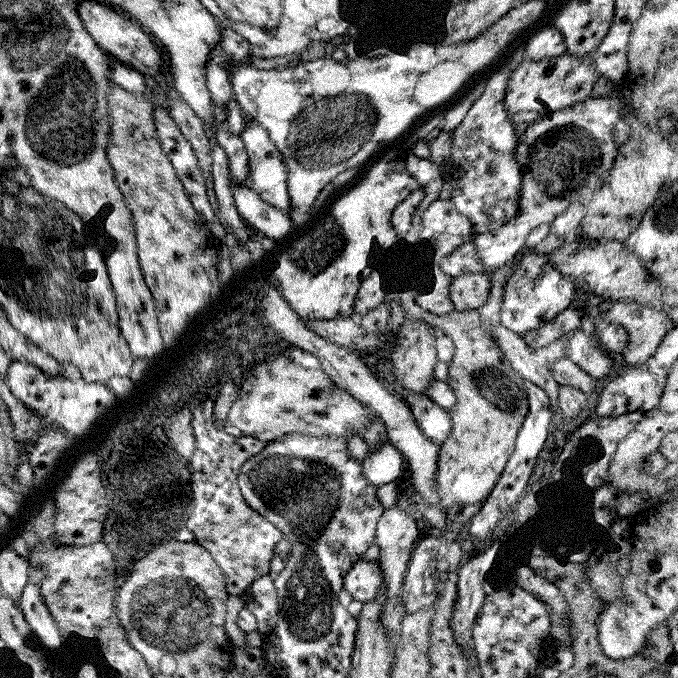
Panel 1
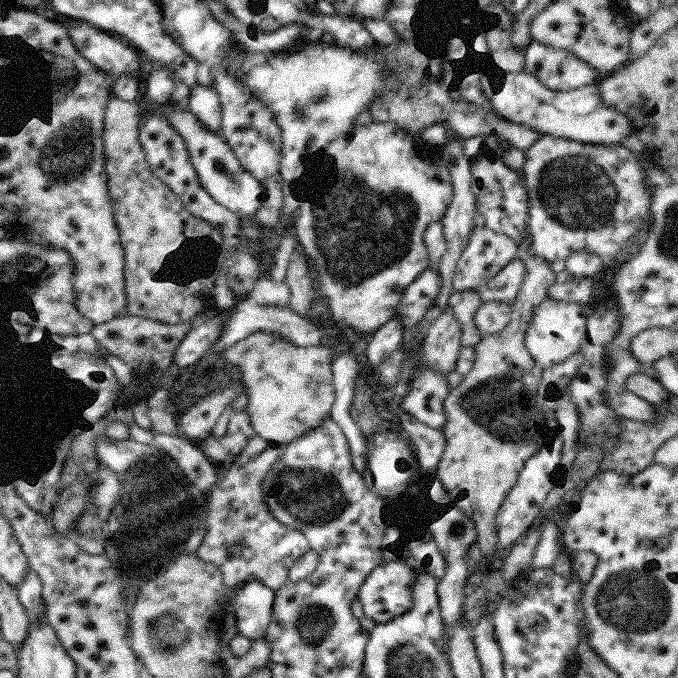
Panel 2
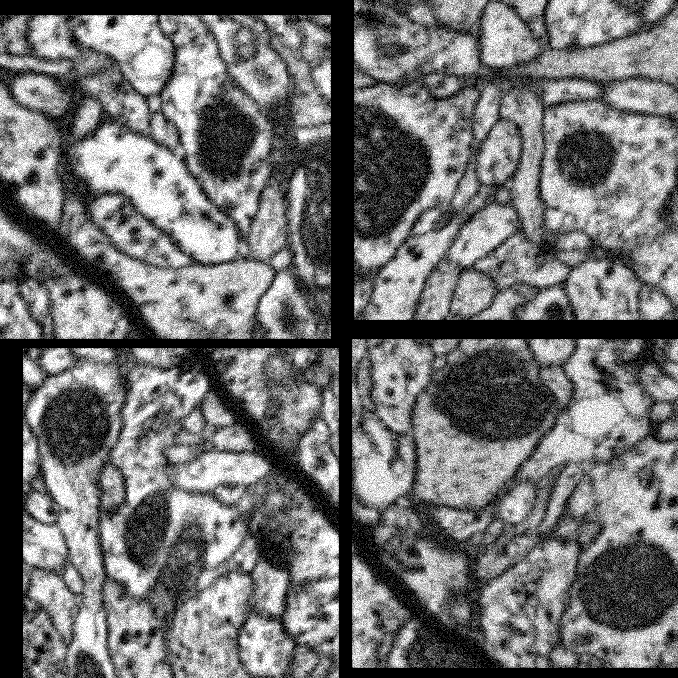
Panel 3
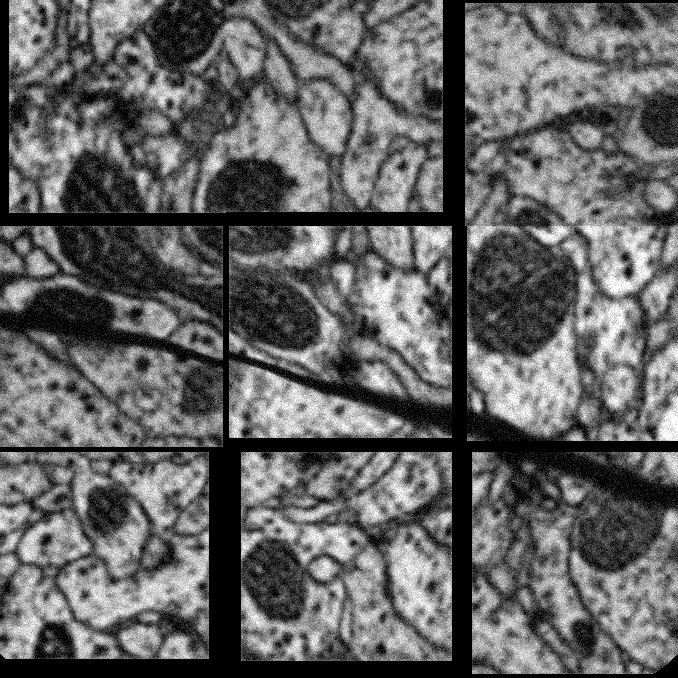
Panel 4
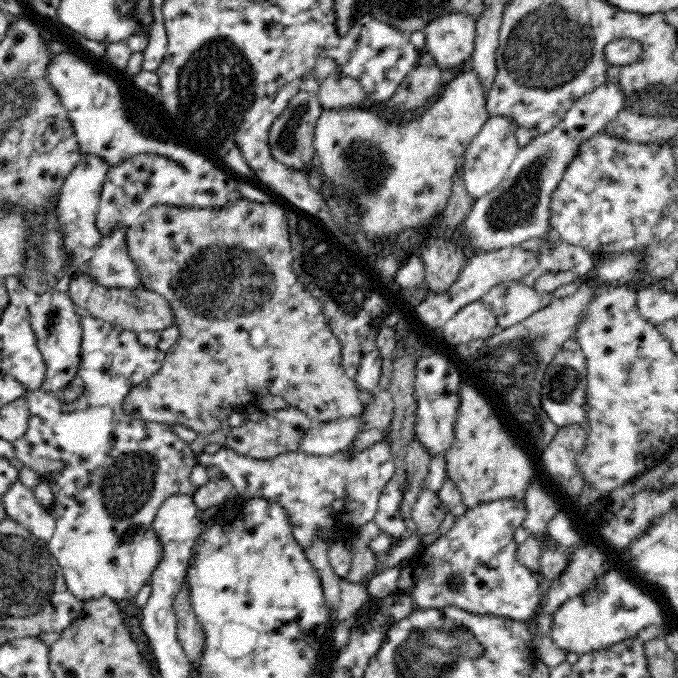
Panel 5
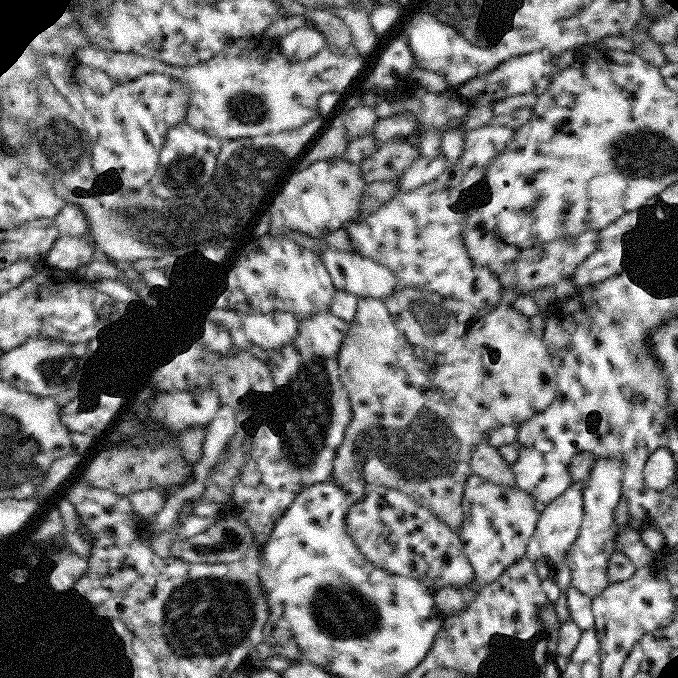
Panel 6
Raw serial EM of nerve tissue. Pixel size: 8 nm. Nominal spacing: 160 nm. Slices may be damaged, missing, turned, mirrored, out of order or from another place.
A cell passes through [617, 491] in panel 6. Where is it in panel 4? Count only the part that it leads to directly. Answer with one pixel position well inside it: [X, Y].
[56, 539]

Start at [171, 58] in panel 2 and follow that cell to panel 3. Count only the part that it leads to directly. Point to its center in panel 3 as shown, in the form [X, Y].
[49, 34]

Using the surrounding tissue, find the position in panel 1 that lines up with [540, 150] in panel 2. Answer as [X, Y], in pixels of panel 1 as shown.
[528, 124]

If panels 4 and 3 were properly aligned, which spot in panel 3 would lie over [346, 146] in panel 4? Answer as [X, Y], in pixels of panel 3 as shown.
[487, 173]

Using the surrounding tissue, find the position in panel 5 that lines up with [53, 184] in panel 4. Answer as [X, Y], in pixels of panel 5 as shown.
[189, 52]

